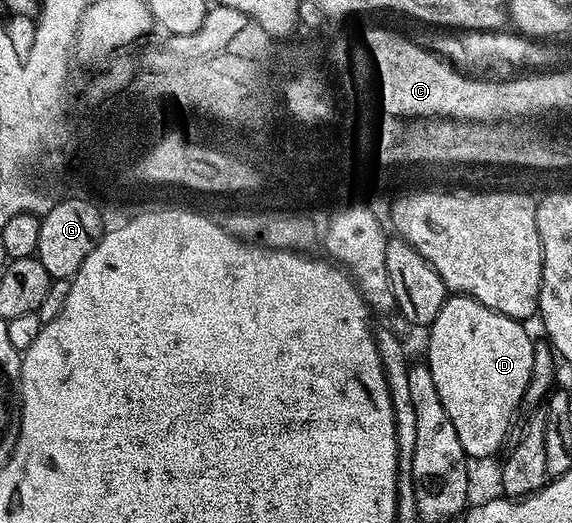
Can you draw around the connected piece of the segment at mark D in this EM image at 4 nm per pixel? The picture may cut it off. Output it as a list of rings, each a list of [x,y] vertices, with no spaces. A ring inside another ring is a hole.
[[[457,294],[447,295],[444,306],[440,306],[440,314],[436,314],[436,318],[428,325],[430,332],[430,341],[426,344],[426,355],[424,361],[430,368],[432,379],[436,384],[436,391],[440,394],[440,401],[444,404],[448,417],[452,420],[452,425],[456,428],[457,437],[460,438],[460,445],[466,451],[468,457],[476,459],[484,459],[493,457],[497,448],[506,440],[506,435],[510,432],[510,423],[516,419],[516,413],[521,406],[521,400],[524,398],[525,388],[528,386],[529,376],[532,374],[533,348],[535,341],[526,333],[527,325],[525,323],[508,318],[504,314],[500,314],[496,310],[492,310],[488,306],[484,306],[480,302],[476,302],[471,296],[460,296]]]

